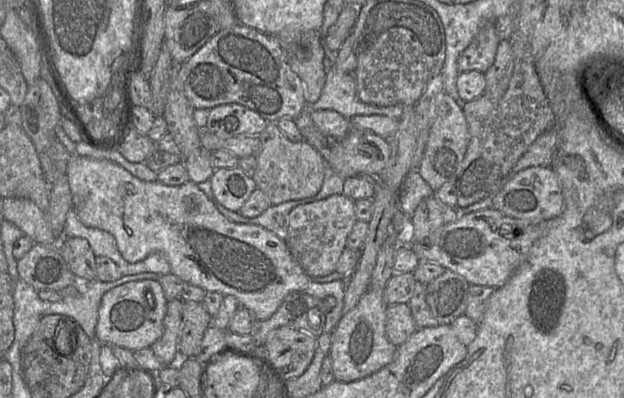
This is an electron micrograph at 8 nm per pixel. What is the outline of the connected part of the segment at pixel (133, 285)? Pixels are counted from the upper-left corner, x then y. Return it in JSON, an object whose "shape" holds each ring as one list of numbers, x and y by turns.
{"shape":[[157,280,132,281,117,286,101,299,95,338,102,344,116,345,131,351,150,348,163,334,167,304]]}

